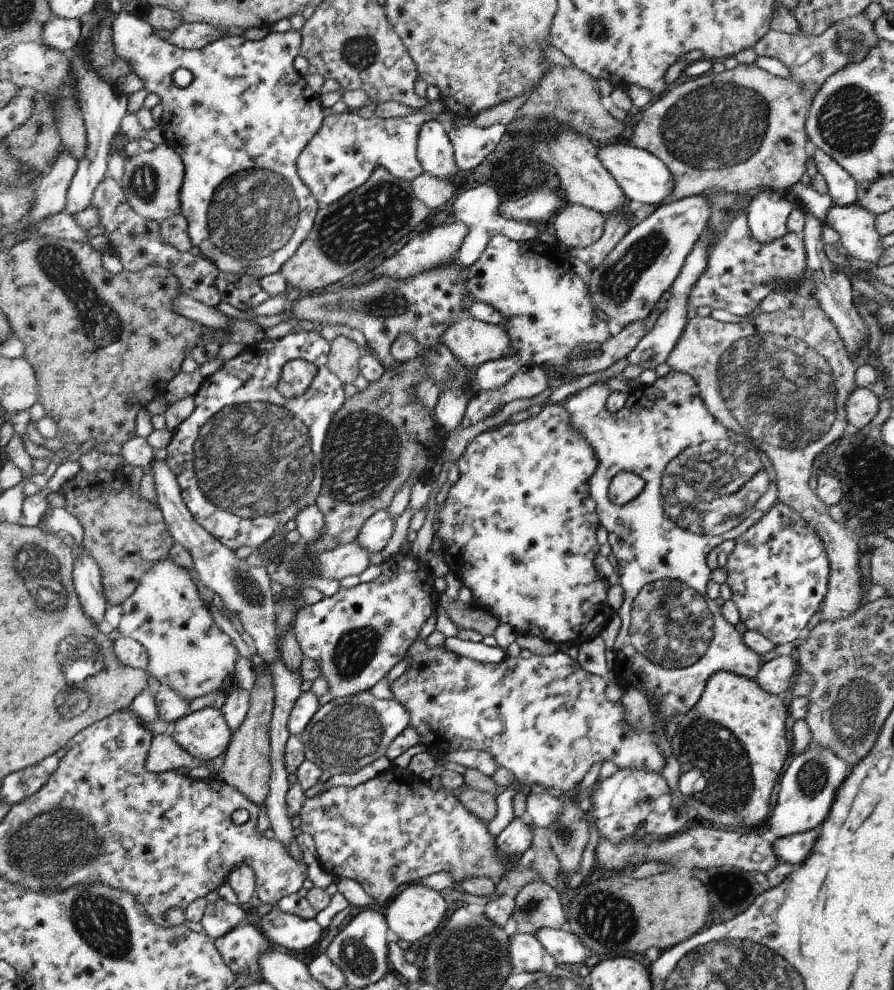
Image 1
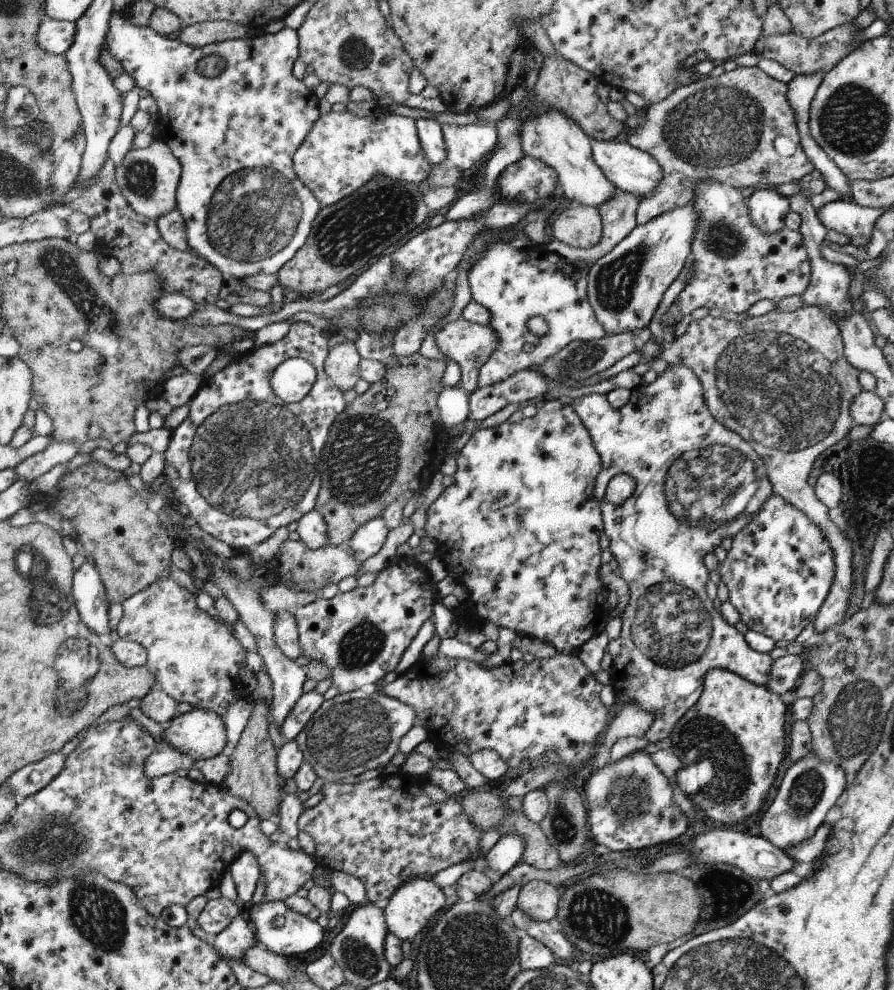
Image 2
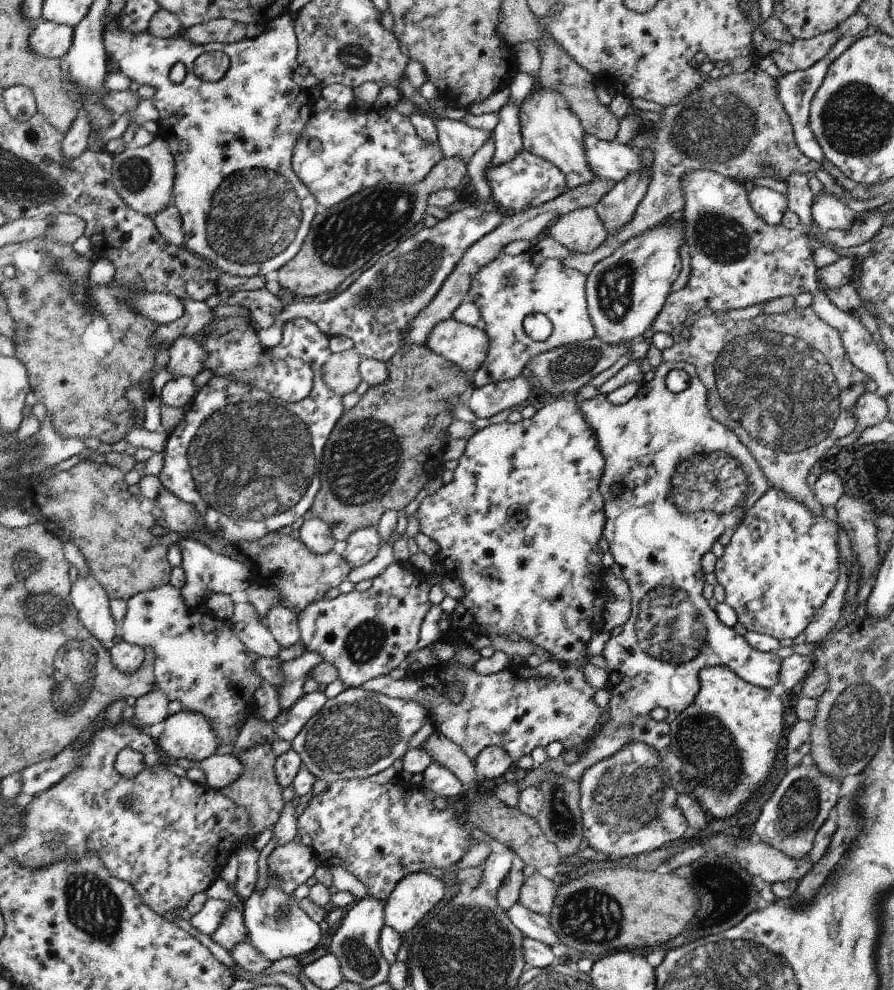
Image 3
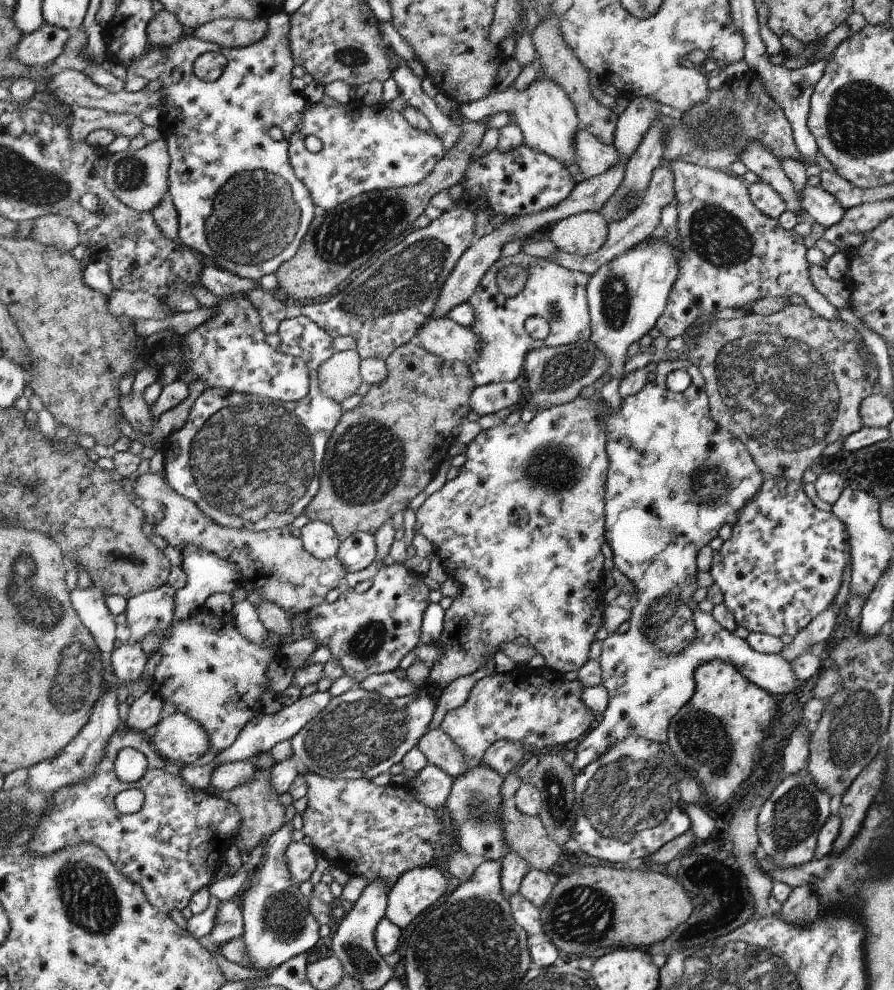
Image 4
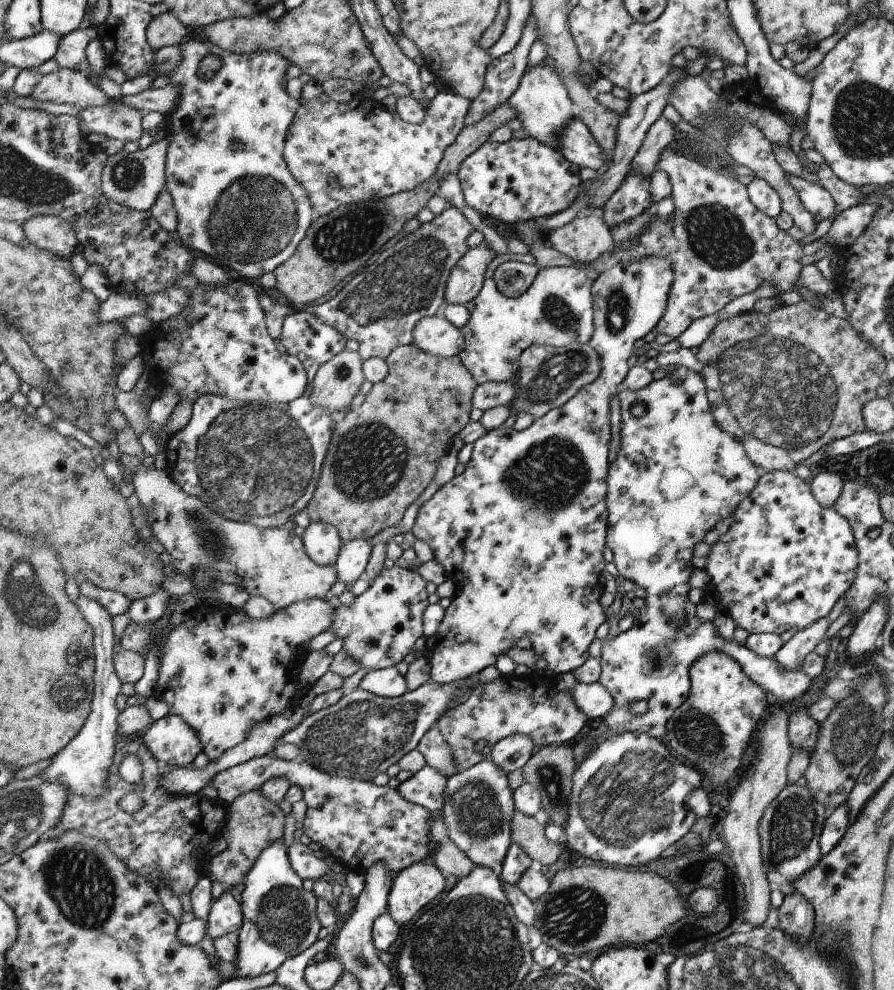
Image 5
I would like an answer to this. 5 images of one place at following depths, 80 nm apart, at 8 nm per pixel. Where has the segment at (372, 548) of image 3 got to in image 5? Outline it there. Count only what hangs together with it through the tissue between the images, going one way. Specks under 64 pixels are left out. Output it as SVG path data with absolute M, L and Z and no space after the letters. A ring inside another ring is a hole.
M364 538L346 542L336 558L337 581L354 585L363 578L371 558L372 544Z

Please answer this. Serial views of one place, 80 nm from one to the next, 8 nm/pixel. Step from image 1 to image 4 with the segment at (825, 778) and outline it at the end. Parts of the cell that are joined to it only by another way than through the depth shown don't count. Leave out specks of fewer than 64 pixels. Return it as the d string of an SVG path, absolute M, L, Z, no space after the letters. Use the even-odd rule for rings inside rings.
M806 767L798 774L787 775L761 806L757 820L757 858L772 859L784 869L813 861L820 829L831 815L830 799L831 796L816 786Z

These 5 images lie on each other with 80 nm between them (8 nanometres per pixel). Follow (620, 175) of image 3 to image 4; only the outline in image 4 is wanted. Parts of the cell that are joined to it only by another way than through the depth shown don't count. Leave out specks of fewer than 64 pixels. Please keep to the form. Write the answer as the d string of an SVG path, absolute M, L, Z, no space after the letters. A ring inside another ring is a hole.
M579 124L575 134L575 162L587 178L605 173L618 162L614 145L602 144L589 130Z

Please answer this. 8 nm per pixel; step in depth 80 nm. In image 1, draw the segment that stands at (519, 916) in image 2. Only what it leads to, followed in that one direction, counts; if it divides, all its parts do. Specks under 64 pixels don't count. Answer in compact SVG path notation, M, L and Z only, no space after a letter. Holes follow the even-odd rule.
M544 927L536 931L535 937L558 965L580 966L590 956L590 950L582 946L579 937L566 928Z

